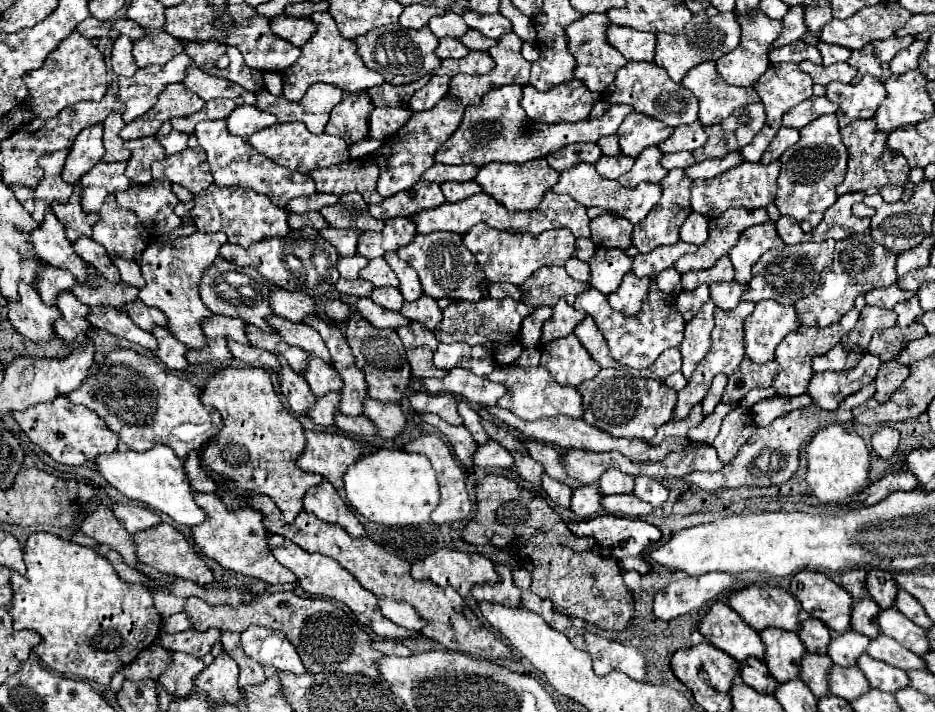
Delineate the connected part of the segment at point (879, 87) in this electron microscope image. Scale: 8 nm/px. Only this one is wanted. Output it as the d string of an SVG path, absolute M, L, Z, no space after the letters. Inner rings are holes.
M866 74L858 84L840 84L840 82L828 84L826 96L828 100L842 104L838 114L842 114L840 128L844 128L852 120L874 118L880 102L886 98L886 90L880 80Z

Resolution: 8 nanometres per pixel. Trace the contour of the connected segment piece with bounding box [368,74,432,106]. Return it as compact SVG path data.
M426 74L424 78L420 78L412 84L404 84L404 86L392 86L392 84L384 82L382 86L368 90L368 94L370 94L374 106L406 106L410 102L412 94L416 90L420 90L424 84L428 84L430 78L432 78L432 74Z

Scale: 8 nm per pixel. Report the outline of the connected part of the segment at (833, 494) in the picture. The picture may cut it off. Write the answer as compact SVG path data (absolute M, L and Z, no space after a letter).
M830 424L822 428L806 446L806 460L808 472L806 482L814 490L820 502L838 502L854 492L862 490L868 482L868 468L870 468L870 450L866 448L864 440L854 432L846 430L840 424Z

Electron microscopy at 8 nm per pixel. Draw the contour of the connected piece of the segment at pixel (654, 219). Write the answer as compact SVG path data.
M680 168L666 174L666 178L660 184L662 186L660 202L650 210L650 214L642 222L634 224L632 246L636 246L640 252L652 252L658 246L676 244L680 240L680 226L692 212L692 208L690 208L690 184L692 184L692 180Z

